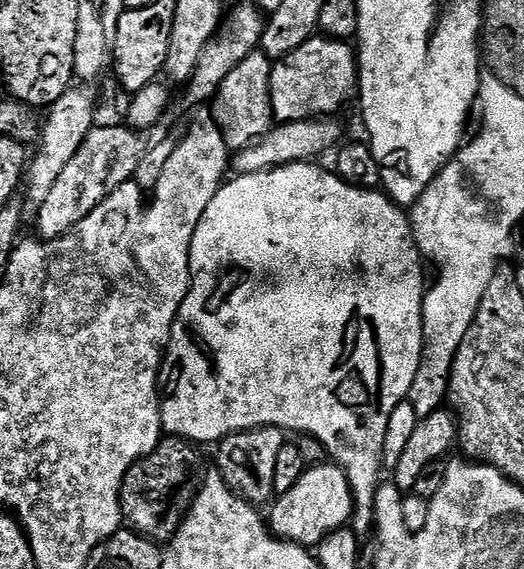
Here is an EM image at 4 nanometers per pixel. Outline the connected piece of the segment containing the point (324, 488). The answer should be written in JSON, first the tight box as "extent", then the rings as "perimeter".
{"extent":[270,463,353,547],"perimeter":[[[335,463],[327,464],[305,468],[302,479],[298,479],[290,491],[275,498],[271,506],[272,521],[270,517],[270,528],[275,536],[296,545],[316,547],[336,529],[345,528],[353,520],[352,488],[344,470]]]}

